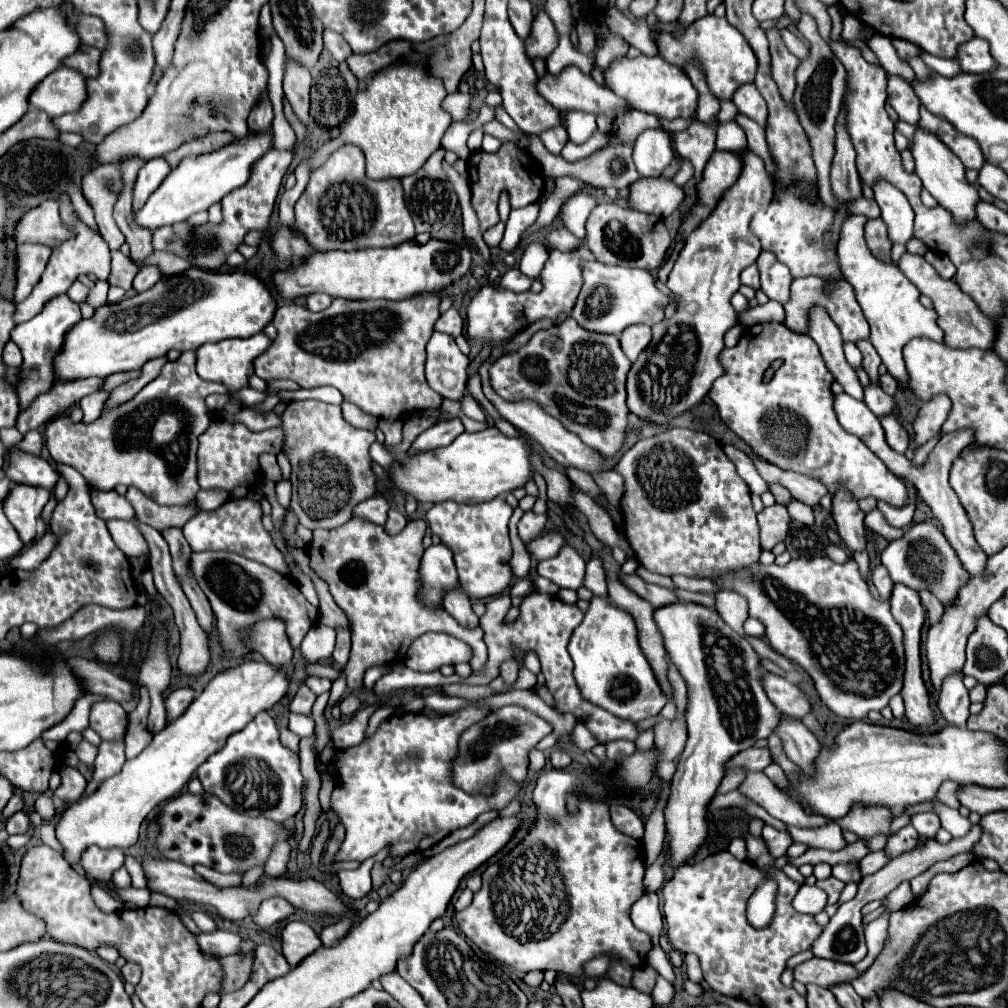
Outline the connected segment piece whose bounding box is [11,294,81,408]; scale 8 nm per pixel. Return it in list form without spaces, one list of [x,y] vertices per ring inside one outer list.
[[[67,294],[55,296],[51,298],[43,310],[39,312],[39,316],[33,316],[31,320],[17,324],[11,332],[11,340],[21,348],[23,352],[23,372],[31,372],[31,368],[39,368],[39,376],[31,376],[31,380],[27,380],[27,384],[23,386],[23,390],[17,392],[19,396],[19,404],[23,408],[23,404],[29,404],[39,392],[47,392],[47,388],[51,386],[51,356],[61,348],[63,344],[63,336],[65,332],[77,324],[81,320],[81,310],[79,304],[75,304]]]

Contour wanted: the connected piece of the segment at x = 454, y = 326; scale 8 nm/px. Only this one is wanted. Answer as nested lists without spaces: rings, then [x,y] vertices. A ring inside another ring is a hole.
[[[449,308],[445,314],[441,314],[441,318],[435,324],[435,330],[439,332],[447,332],[451,336],[459,336],[463,332],[463,318],[455,308]]]

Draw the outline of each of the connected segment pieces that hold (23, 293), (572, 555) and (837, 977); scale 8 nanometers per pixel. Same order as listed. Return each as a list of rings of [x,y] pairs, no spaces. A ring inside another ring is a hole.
[[[21,244],[17,246],[17,270],[15,270],[15,302],[25,300],[33,286],[39,282],[41,272],[51,256],[51,248],[41,244]]]
[[[565,544],[557,556],[549,560],[541,560],[537,566],[539,576],[549,578],[559,588],[581,588],[585,580],[585,560],[569,546]]]
[[[811,958],[795,968],[795,980],[803,984],[817,984],[823,988],[849,984],[859,974],[861,972],[853,964],[841,964],[841,962],[823,960],[823,958]]]

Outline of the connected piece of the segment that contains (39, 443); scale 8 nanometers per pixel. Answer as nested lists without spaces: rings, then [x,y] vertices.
[[[33,430],[33,432],[27,432],[25,438],[15,446],[19,450],[25,450],[29,454],[35,454],[39,456],[41,454],[41,448],[43,448],[43,434],[39,430]]]

